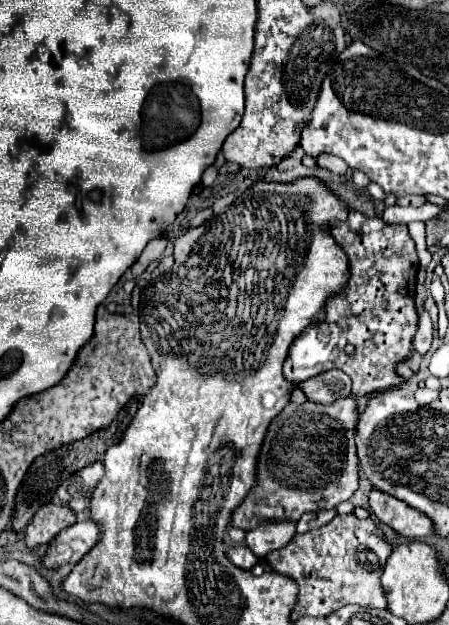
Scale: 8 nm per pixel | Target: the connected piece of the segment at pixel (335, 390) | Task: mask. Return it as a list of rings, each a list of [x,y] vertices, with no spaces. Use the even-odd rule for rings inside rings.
[[[331,369],[327,373],[321,373],[307,381],[301,381],[297,387],[305,391],[309,401],[329,405],[339,397],[351,395],[351,377],[345,375],[343,371]]]

